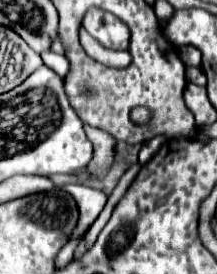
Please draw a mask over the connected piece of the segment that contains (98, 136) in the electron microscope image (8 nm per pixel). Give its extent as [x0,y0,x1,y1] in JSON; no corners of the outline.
[75,125,115,179]

